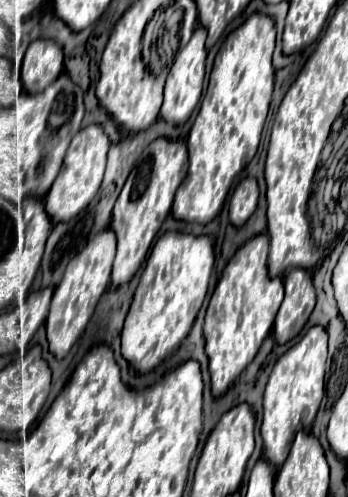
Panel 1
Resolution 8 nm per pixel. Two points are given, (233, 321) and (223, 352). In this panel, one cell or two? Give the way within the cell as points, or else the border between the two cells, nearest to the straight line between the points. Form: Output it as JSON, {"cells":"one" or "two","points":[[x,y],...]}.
{"cells":"one","points":[[225,337]]}

